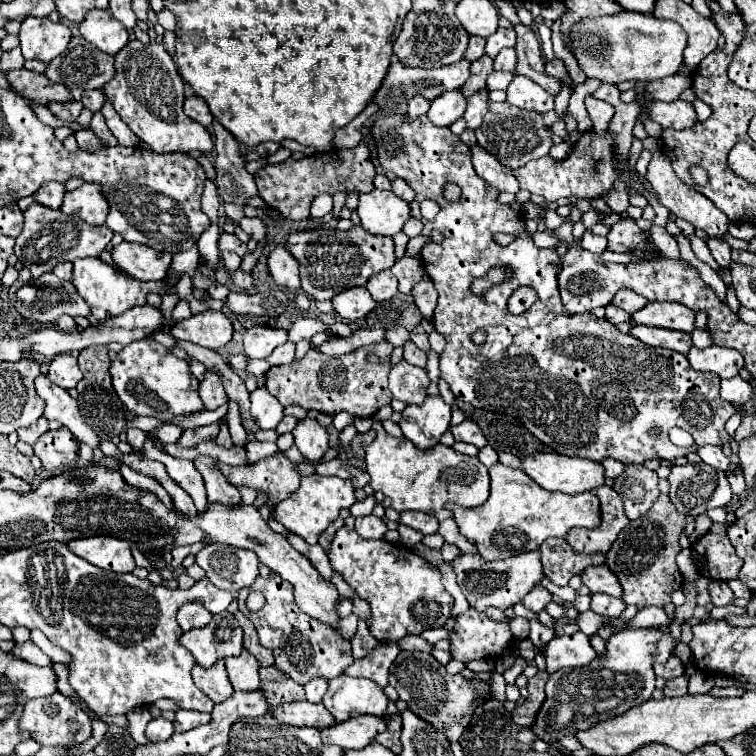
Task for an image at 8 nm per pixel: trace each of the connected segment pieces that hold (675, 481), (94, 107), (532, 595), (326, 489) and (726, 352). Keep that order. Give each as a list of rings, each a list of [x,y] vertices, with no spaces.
[[[709,465],[673,467],[669,475],[669,497],[677,511],[701,515],[709,509],[731,503],[731,487],[723,471],[709,469]]]
[[[83,91],[81,101],[83,101],[83,105],[85,105],[87,109],[91,109],[91,111],[95,113],[95,111],[99,111],[99,109],[103,107],[105,95],[103,95],[103,91]]]
[[[535,585],[521,603],[523,603],[527,609],[531,609],[533,613],[539,613],[539,611],[545,609],[545,605],[547,605],[549,601],[551,601],[551,593],[549,593],[545,587]]]
[[[309,475],[301,479],[301,487],[289,499],[277,503],[273,515],[287,531],[303,537],[309,545],[315,545],[319,535],[337,519],[339,511],[351,507],[353,503],[355,503],[355,489],[349,479]]]
[[[711,345],[707,349],[691,347],[687,353],[687,359],[693,365],[693,369],[717,373],[721,379],[731,379],[739,375],[743,367],[741,353],[737,353],[735,349],[725,349],[717,345]]]

